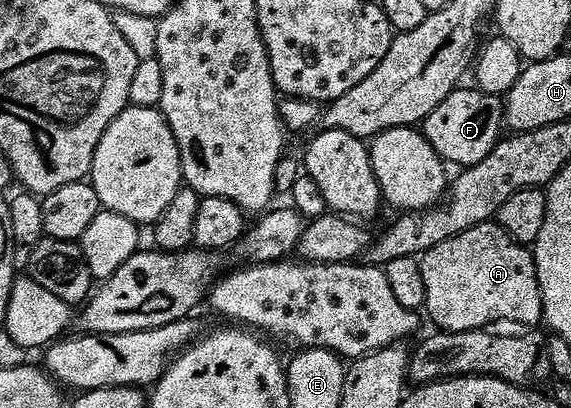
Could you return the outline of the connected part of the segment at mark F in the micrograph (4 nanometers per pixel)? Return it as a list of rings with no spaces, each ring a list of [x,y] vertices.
[[[475,87],[464,88],[455,89],[445,101],[438,107],[434,107],[432,114],[422,123],[424,138],[428,140],[430,147],[434,147],[434,151],[439,155],[441,161],[449,166],[467,167],[482,163],[482,159],[486,159],[486,155],[490,155],[494,151],[494,147],[500,144],[502,140],[500,132],[505,132],[506,129],[504,124],[505,102],[501,98],[487,97]]]

